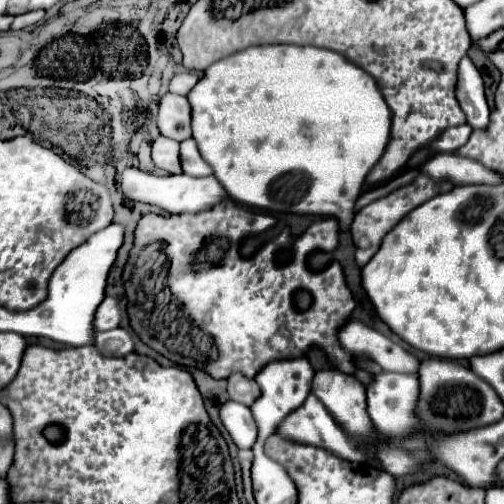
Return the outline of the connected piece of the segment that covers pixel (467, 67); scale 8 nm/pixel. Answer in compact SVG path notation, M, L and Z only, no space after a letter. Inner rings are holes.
M468 55L458 63L456 99L466 115L468 125L472 125L474 129L484 129L488 125L490 109L484 97L484 83Z

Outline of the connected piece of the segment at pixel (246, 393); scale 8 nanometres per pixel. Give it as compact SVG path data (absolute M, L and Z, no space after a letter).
M240 373L230 375L226 381L228 381L228 395L232 401L238 401L238 403L250 407L256 401L256 397L260 395L258 383L254 379L240 375Z

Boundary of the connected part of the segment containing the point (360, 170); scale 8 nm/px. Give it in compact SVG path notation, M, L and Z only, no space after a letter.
M258 45L248 47L244 51L232 53L216 63L212 63L202 79L194 85L188 93L188 101L192 107L192 137L198 143L200 155L212 167L214 177L222 183L228 197L240 205L264 209L264 211L278 211L278 213L298 213L298 215L334 215L338 217L341 231L347 232L354 217L354 203L360 195L362 183L370 167L380 159L384 147L390 137L390 109L380 95L376 81L360 67L350 63L336 51L320 49L320 47L300 47L300 45Z

